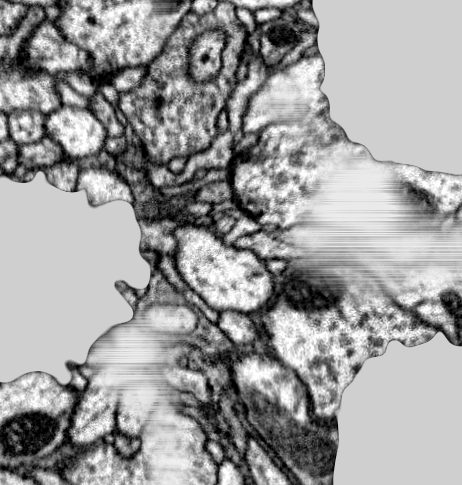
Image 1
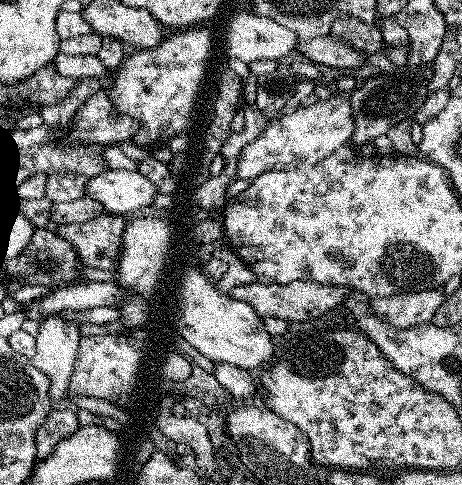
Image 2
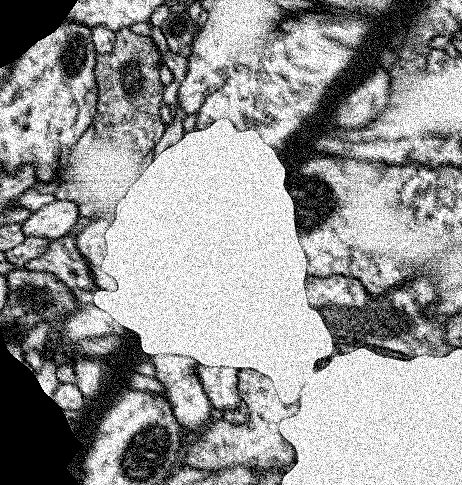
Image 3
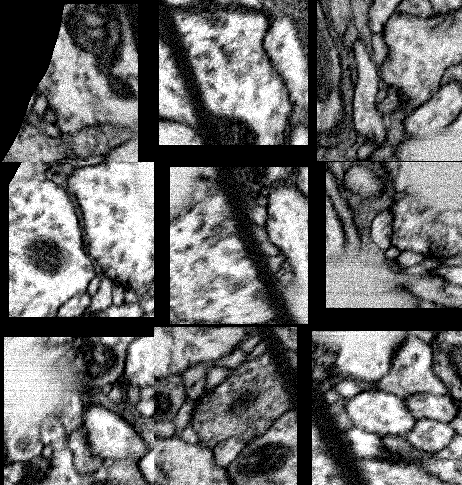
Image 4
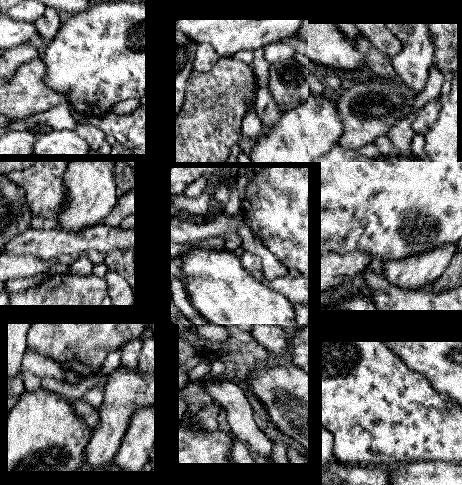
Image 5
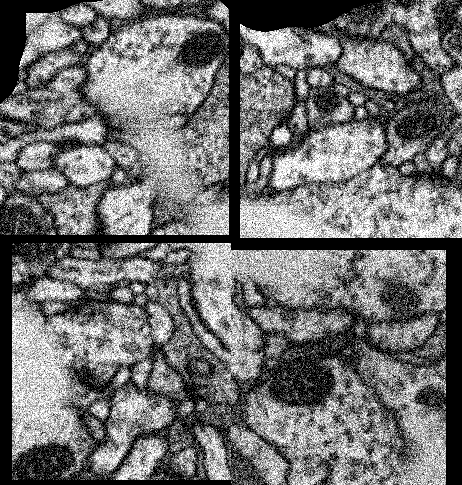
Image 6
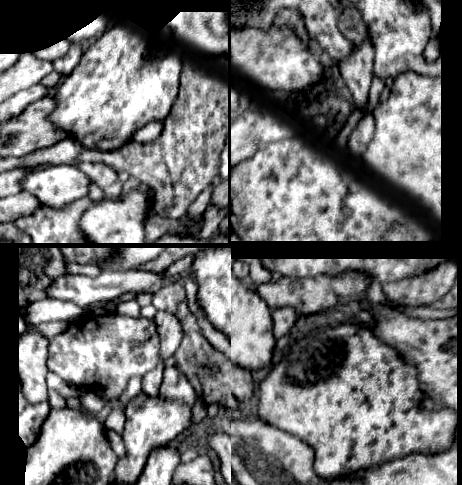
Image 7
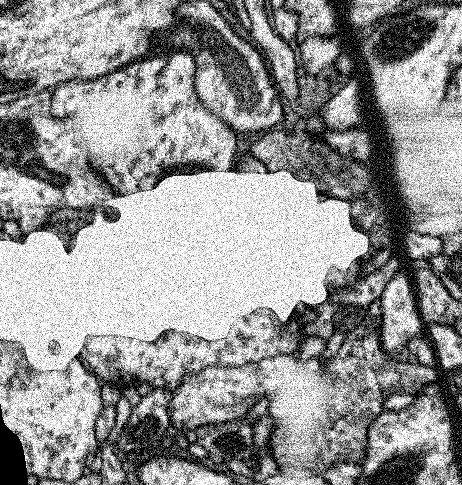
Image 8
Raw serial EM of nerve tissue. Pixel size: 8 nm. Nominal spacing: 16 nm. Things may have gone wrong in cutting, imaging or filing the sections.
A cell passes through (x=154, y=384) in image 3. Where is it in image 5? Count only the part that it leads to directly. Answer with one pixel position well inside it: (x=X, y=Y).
(x=89, y=413)

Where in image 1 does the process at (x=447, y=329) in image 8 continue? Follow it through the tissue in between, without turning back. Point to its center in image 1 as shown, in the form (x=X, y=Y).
(x=76, y=134)

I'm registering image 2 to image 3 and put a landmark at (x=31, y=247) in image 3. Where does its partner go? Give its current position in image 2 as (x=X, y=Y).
(x=78, y=210)

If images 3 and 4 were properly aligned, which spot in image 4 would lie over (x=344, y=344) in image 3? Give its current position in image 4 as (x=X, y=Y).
(x=337, y=36)

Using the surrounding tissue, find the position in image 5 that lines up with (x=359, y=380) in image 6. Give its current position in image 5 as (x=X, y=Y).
(x=384, y=348)

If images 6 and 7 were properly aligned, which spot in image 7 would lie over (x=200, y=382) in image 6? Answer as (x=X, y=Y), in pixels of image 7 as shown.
(x=210, y=386)

